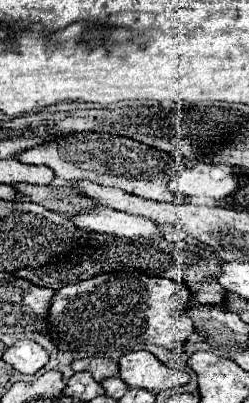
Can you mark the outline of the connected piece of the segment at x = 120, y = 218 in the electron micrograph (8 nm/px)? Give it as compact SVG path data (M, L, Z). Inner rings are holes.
M97 207L93 211L81 211L73 215L71 219L81 229L125 237L125 239L165 237L165 231L155 221L143 219L139 215L127 215L123 211L115 211L107 207Z

